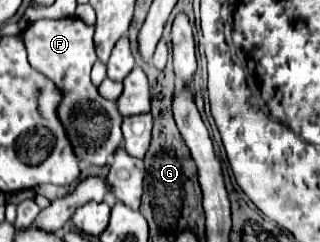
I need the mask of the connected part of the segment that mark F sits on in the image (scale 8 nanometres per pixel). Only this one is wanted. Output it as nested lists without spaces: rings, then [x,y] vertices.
[[[64,17],[56,21],[44,21],[42,25],[30,25],[22,31],[22,39],[28,49],[30,65],[52,79],[64,93],[58,107],[58,117],[66,127],[72,147],[78,159],[86,159],[94,165],[106,165],[108,157],[122,145],[120,113],[116,105],[100,97],[98,89],[90,83],[90,69],[96,61],[94,53],[94,27],[86,25],[78,17]]]

